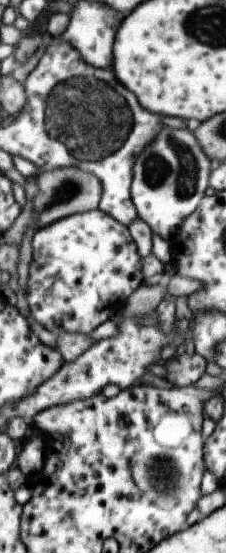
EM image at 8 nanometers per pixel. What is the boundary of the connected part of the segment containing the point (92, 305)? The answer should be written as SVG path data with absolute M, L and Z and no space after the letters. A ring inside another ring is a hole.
M92 210L82 213L73 213L65 218L56 220L53 224L47 224L39 230L35 231L31 238L31 260L28 267L27 275L27 287L24 290L25 300L27 302L28 312L33 316L35 322L39 323L39 326L43 326L47 332L51 332L53 335L59 333L75 333L75 334L89 334L99 324L109 320L110 314L113 312L119 312L126 304L127 297L141 285L143 278L141 277L141 261L142 258L137 254L135 244L129 235L127 226L119 224L115 219L111 218L108 214L103 214L100 210Z

